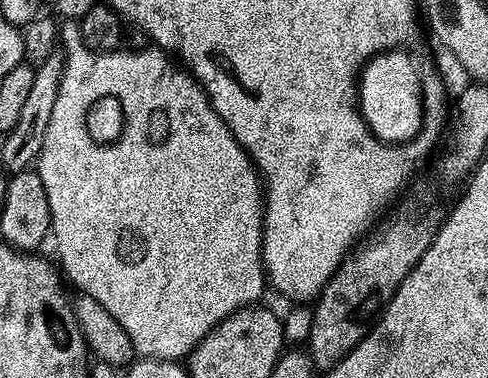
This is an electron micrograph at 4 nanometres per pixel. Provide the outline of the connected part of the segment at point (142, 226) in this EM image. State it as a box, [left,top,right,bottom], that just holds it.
[36,23,268,362]

